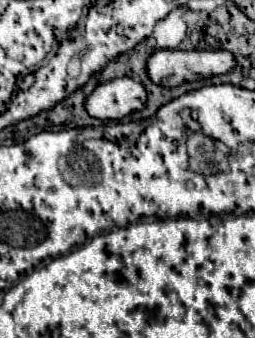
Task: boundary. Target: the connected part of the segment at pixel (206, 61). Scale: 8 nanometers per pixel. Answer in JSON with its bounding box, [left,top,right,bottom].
[147,49,237,87]

